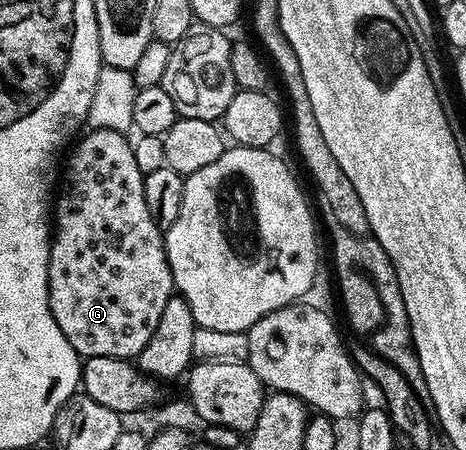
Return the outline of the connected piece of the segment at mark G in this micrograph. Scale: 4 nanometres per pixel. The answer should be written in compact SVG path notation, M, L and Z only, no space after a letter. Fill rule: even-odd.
M89 129L87 133L71 147L70 153L63 163L62 181L59 183L58 197L54 202L54 229L50 234L52 247L48 261L50 312L54 316L54 320L58 320L58 328L62 328L62 336L66 336L66 340L70 340L70 344L81 359L94 356L114 356L132 360L140 355L142 348L146 348L146 344L150 344L150 336L154 336L154 328L158 328L158 320L162 320L162 311L166 308L166 300L174 297L172 273L168 263L168 254L164 251L164 234L161 227L157 226L154 216L150 216L150 208L146 208L145 174L138 168L138 160L134 160L132 142L124 134L113 130Z

